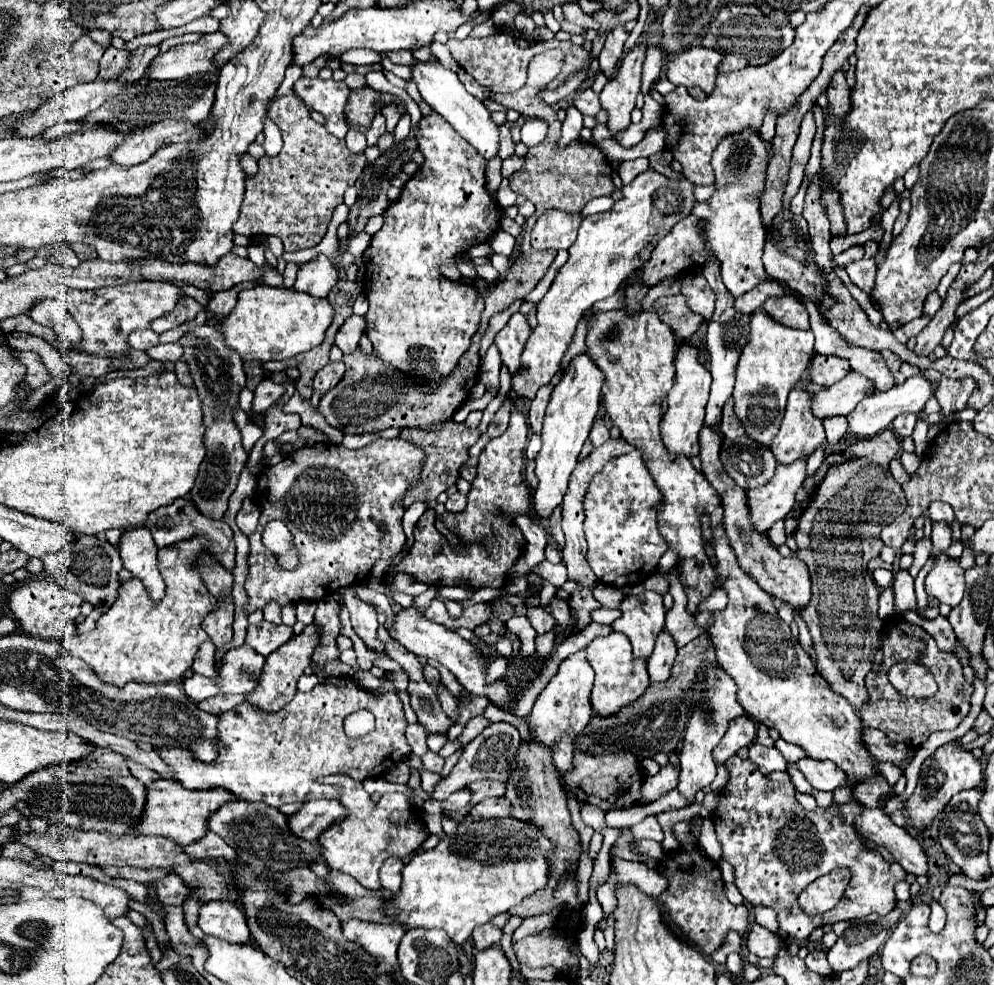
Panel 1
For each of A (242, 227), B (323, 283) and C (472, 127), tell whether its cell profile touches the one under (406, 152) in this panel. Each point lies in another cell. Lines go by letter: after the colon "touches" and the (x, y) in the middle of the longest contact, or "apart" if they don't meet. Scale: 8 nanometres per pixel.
A: touches (359, 176)
B: touches (332, 266)
C: apart

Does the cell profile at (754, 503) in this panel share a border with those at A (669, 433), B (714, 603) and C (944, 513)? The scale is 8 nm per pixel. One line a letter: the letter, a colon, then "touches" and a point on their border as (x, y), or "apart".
A: apart
B: apart
C: apart

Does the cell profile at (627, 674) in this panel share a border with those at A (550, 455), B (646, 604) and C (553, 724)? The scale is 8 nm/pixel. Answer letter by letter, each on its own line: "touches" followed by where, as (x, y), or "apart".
A: apart
B: touches (631, 645)
C: touches (592, 681)

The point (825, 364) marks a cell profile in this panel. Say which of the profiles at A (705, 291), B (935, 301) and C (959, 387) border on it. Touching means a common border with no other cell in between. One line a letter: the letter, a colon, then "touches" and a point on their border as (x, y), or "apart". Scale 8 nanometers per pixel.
A: apart
B: apart
C: apart

